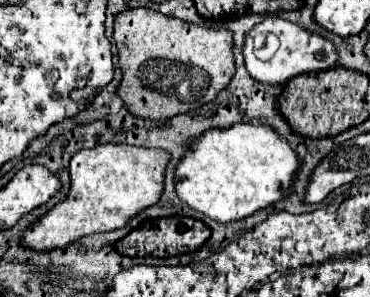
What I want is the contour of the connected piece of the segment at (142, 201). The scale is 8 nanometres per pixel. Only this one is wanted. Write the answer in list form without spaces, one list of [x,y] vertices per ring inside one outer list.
[[[102,144],[76,152],[70,160],[72,186],[68,196],[32,222],[22,232],[18,244],[38,254],[46,254],[56,248],[66,248],[84,236],[122,228],[132,216],[160,200],[166,164],[166,152],[128,144]]]

